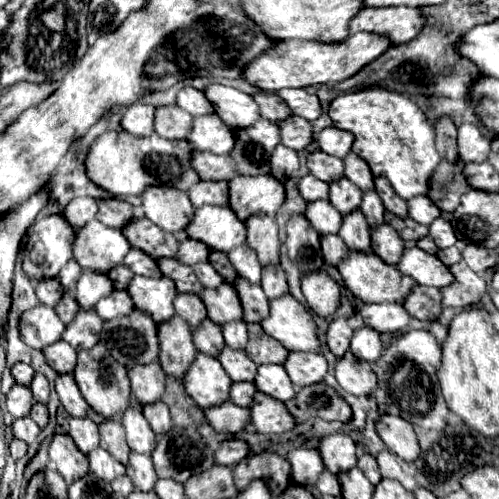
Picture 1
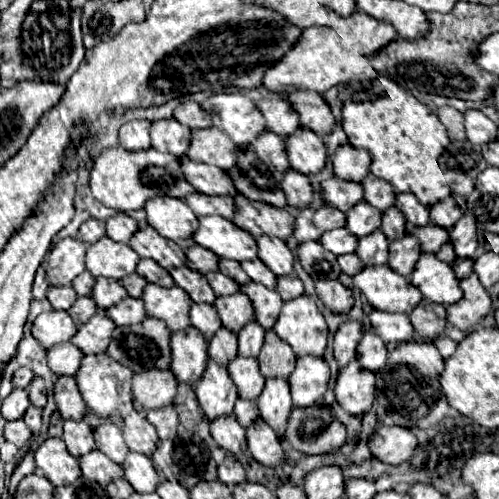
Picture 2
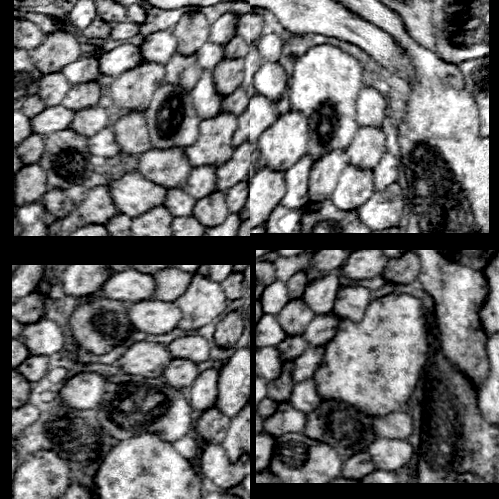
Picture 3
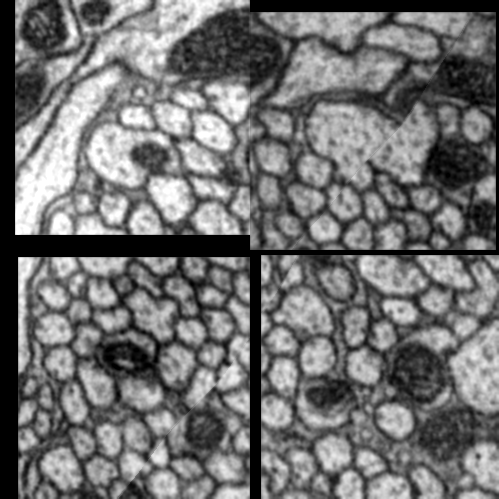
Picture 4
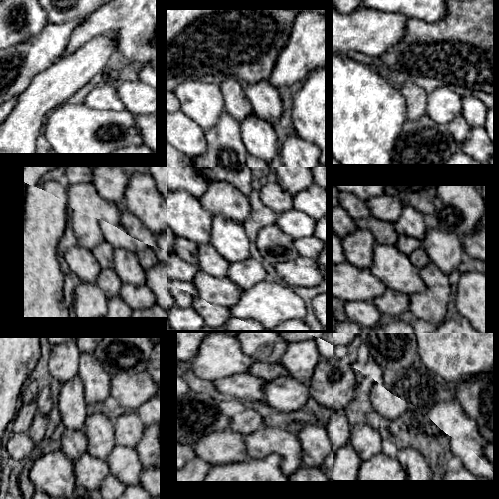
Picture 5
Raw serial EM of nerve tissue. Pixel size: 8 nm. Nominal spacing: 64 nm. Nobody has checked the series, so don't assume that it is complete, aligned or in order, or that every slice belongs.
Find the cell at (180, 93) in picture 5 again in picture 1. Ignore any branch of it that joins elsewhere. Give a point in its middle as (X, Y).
(238, 111)

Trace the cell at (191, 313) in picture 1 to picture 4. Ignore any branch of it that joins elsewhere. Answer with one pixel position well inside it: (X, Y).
(192, 334)

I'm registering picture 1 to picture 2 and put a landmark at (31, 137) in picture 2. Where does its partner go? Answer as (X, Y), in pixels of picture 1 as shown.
(25, 118)

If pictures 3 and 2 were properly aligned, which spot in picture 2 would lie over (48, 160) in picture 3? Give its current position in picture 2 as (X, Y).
(184, 476)

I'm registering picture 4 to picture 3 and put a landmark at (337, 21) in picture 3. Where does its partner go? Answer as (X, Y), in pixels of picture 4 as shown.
(63, 143)

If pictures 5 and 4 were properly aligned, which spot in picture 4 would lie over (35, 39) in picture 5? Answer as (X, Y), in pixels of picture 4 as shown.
(63, 48)

